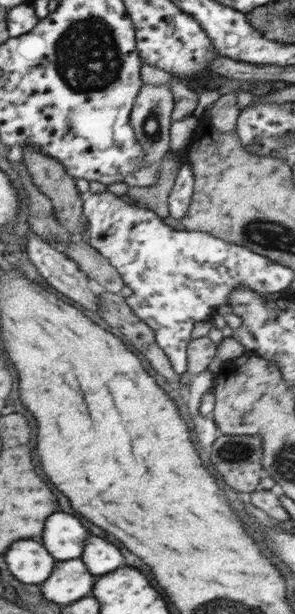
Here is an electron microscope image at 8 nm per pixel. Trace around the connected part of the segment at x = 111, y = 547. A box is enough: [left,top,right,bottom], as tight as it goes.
[81,536,125,576]

